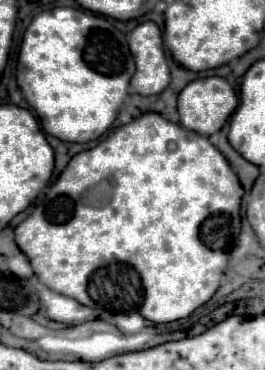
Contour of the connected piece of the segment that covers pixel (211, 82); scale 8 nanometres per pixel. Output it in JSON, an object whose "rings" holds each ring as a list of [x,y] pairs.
{"rings":[[[220,76],[192,80],[178,96],[180,124],[186,130],[194,130],[194,132],[204,134],[204,136],[212,136],[214,132],[218,132],[226,124],[230,114],[236,110],[236,106],[238,106],[238,96],[236,96],[234,88]]]}

